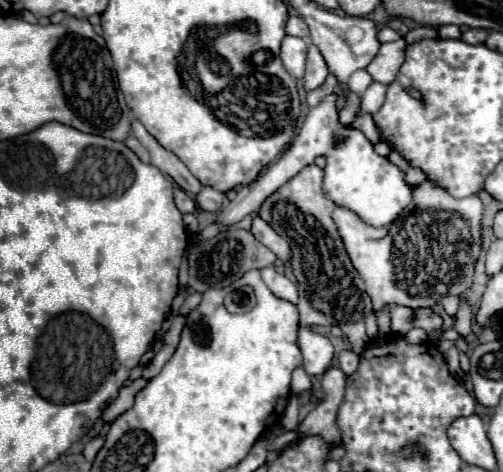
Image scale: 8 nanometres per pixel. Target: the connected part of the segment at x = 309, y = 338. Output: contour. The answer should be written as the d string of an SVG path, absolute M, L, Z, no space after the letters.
M309 327L299 329L299 347L303 353L303 369L313 375L323 375L333 359L333 345L325 335L311 331Z

